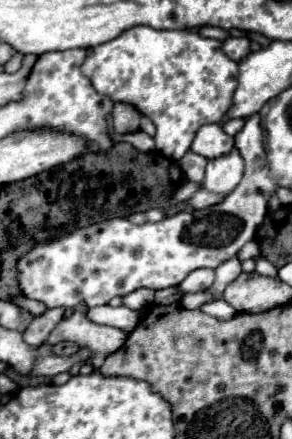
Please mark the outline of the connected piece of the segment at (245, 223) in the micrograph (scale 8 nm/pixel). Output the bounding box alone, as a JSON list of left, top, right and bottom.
[18,114,276,308]

